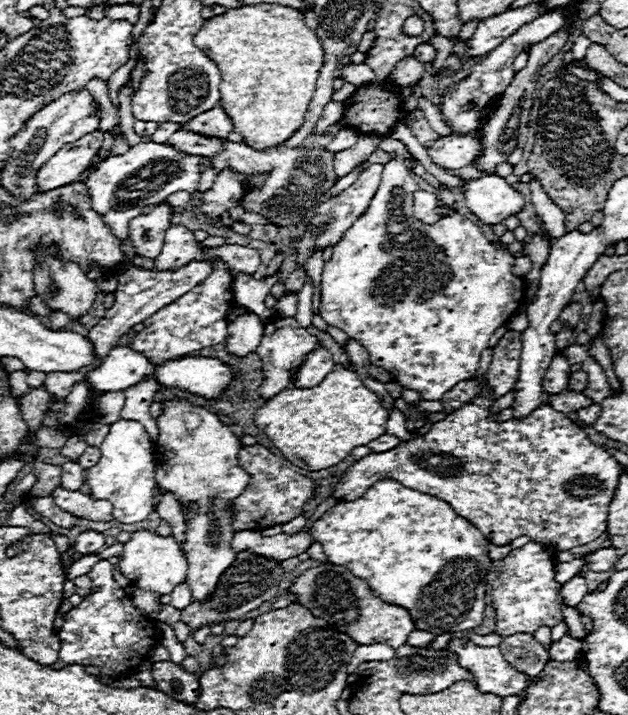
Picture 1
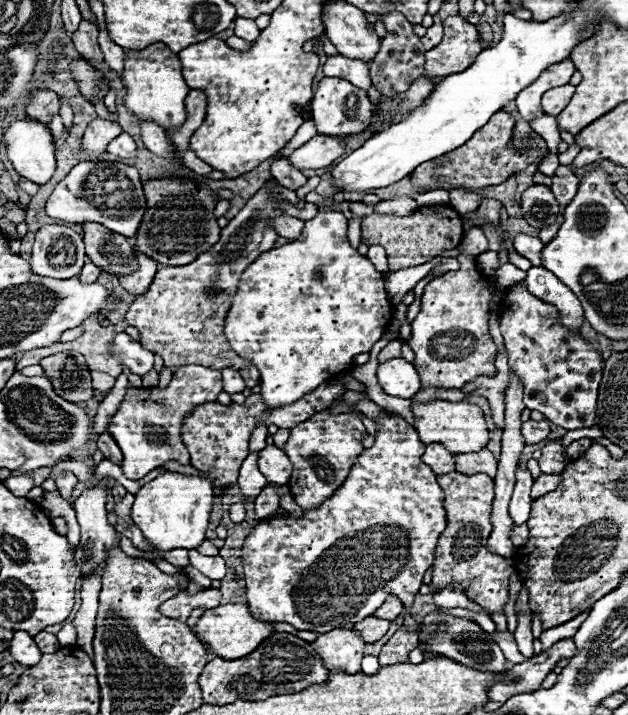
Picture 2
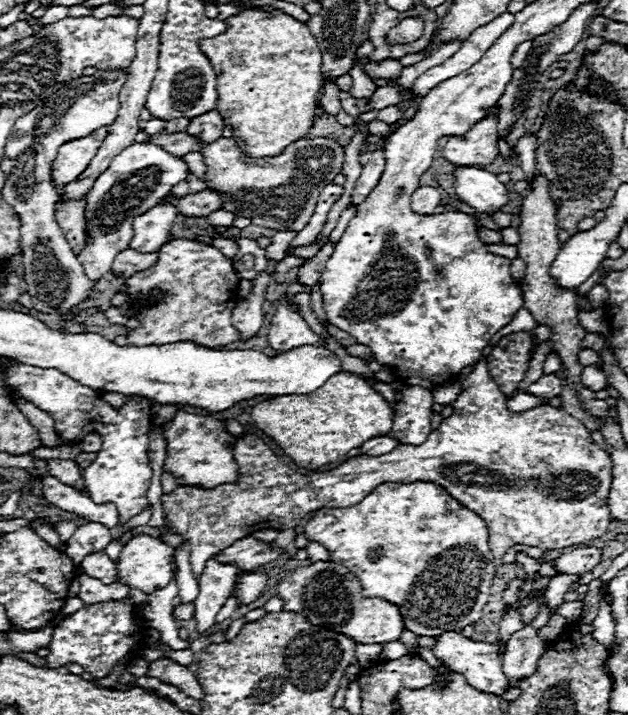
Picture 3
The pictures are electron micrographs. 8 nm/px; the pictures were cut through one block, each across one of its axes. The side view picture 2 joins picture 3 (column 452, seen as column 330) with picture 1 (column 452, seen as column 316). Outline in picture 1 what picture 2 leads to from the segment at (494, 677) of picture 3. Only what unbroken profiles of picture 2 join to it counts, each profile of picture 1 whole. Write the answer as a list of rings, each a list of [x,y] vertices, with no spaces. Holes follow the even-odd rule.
[[[452,638],[446,644],[446,650],[458,656],[458,664],[472,674],[472,682],[484,694],[496,694],[502,698],[512,694],[520,696],[530,684],[528,676],[514,672],[514,668],[506,664],[498,646],[484,648],[466,638]]]

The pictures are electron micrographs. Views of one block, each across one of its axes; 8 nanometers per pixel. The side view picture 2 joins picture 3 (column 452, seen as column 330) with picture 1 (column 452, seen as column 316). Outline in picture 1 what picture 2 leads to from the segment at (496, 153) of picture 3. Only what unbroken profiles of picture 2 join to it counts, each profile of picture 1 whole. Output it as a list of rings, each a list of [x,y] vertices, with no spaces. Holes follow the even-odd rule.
[[[468,132],[464,136],[444,136],[432,144],[428,154],[440,168],[464,168],[482,154],[482,134]]]

